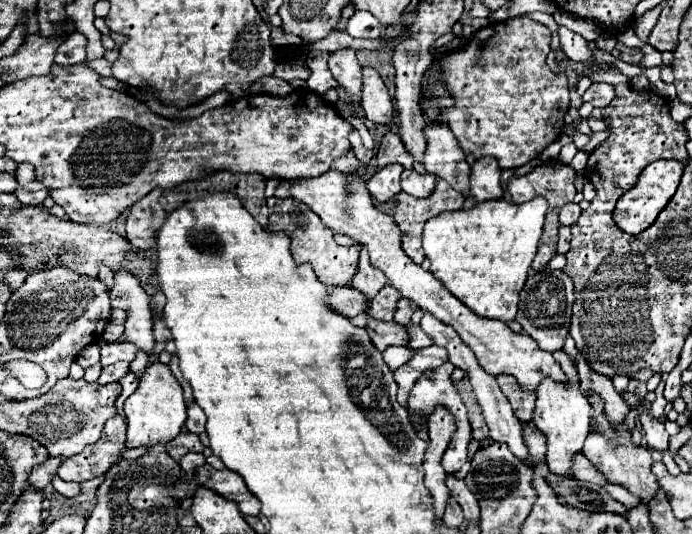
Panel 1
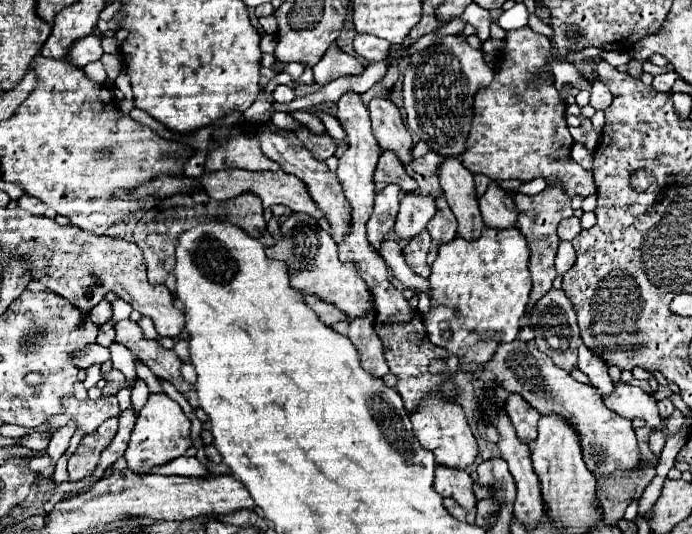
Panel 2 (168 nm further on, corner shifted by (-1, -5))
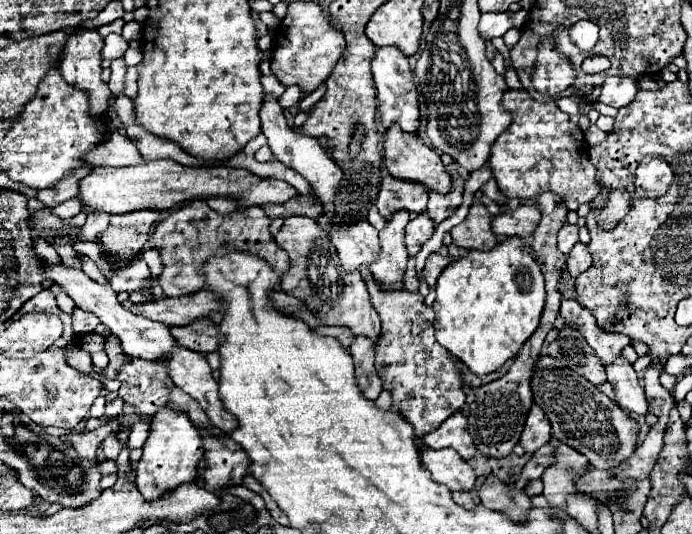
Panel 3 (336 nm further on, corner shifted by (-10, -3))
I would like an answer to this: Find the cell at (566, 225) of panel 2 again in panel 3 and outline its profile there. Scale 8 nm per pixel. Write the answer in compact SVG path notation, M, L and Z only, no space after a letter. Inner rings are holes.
M563 225L561 229L559 229L559 233L557 233L557 245L559 245L559 251L567 257L569 255L569 251L571 251L571 247L579 241L579 227L577 225Z

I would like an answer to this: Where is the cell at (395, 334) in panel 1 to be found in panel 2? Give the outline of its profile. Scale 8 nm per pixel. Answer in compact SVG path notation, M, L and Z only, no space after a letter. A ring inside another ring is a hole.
M370 309L368 315L350 321L348 337L358 347L366 371L372 371L372 375L378 377L384 377L390 371L384 359L384 345L378 341L378 333L374 331L374 309Z

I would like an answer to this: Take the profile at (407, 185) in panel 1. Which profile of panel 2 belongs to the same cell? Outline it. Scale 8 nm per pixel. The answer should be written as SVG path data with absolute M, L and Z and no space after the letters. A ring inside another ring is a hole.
M418 191L402 193L394 229L402 239L412 239L412 235L418 235L422 227L426 227L436 211L436 201L430 195L422 195Z

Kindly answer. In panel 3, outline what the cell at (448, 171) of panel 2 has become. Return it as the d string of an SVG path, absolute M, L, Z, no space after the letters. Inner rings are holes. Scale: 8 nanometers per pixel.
M481 203L471 205L467 219L451 229L451 237L453 243L463 249L489 251L497 245L497 237L491 231L491 215Z

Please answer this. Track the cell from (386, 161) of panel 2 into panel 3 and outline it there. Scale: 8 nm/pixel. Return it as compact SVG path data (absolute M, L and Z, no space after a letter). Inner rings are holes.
M387 175L381 181L379 199L375 205L385 221L401 209L419 215L427 211L427 191L419 189L419 185L407 185L407 181L395 181L395 177Z

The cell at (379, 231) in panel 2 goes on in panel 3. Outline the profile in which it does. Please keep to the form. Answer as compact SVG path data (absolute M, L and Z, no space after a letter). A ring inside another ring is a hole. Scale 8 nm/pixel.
M395 213L395 217L389 223L385 223L385 229L379 233L379 241L381 241L379 261L369 267L371 277L387 291L395 291L403 287L403 277L409 259L405 247L407 221L409 221L407 213Z

